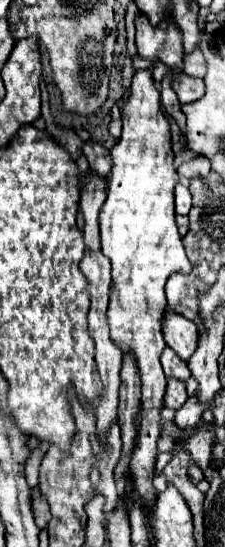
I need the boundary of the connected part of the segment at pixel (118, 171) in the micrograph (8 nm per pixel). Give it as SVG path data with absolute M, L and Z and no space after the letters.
M138 70L132 80L132 96L122 112L122 136L116 146L110 150L112 154L112 172L108 182L108 198L100 210L100 232L102 232L102 252L112 262L112 288L110 288L110 306L108 306L108 324L110 336L114 344L122 348L122 352L132 350L136 354L136 362L142 378L142 428L138 434L138 444L132 454L130 474L134 480L134 488L142 500L150 500L154 496L154 462L156 462L156 440L160 436L160 408L164 404L164 388L166 378L160 366L160 354L166 348L162 340L162 316L168 308L164 286L172 272L188 274L192 270L190 260L184 252L182 238L176 228L176 212L174 212L174 186L178 182L178 174L172 166L174 152L170 144L170 126L166 116L160 110L160 94L152 84L152 70Z

